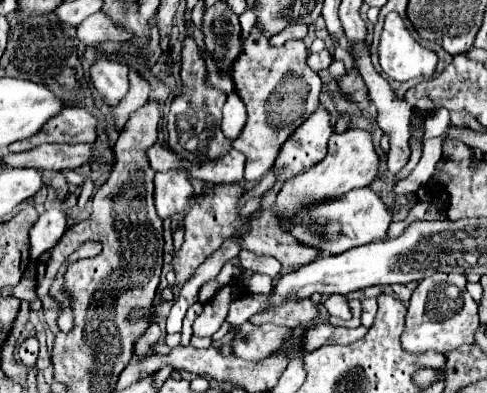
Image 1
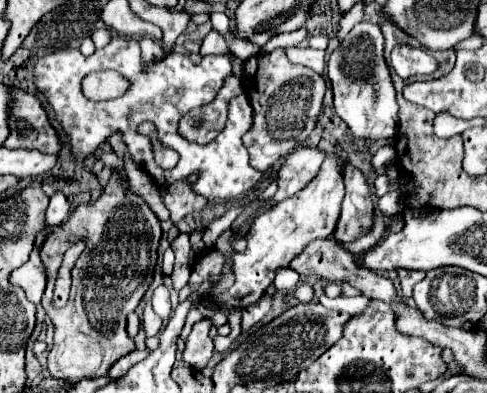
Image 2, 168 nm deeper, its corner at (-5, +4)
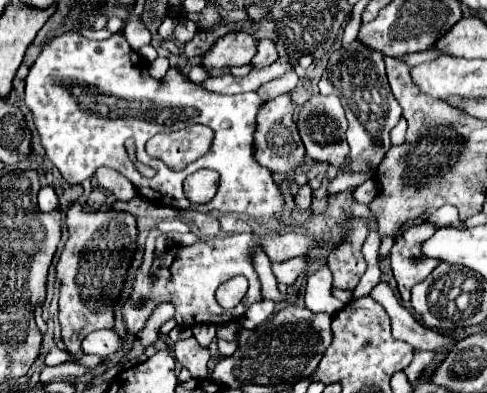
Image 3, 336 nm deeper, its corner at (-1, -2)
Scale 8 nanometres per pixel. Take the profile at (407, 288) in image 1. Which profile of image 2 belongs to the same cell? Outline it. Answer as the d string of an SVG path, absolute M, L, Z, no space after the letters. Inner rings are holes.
M398 272L398 278L400 278L402 296L404 298L410 298L414 284L420 282L420 280L424 280L424 272Z

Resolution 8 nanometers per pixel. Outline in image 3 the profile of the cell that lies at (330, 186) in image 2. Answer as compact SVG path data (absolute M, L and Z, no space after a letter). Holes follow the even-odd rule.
M230 234L230 236L216 236L210 240L200 240L200 242L194 242L192 246L170 244L162 254L154 254L154 262L148 274L144 274L138 268L134 276L134 284L132 284L133 294L122 307L126 332L138 334L146 326L155 307L161 302L172 302L176 306L174 320L178 326L222 324L222 322L238 320L248 310L248 306L262 300L260 286L256 286L258 276L250 262L250 250L254 246L256 246L256 240L252 238L252 234ZM236 274L242 274L248 278L250 290L238 308L220 310L214 298L214 292L222 282L230 280ZM138 301L144 302L140 304Z

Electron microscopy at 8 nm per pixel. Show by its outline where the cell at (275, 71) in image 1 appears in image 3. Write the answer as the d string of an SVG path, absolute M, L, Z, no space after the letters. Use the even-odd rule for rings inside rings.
M284 94L266 102L258 114L258 128L254 134L254 144L256 144L254 156L262 166L266 166L274 174L288 174L304 166L304 158L306 158L304 144L300 140L292 114L294 114L294 108L290 102L290 94Z

